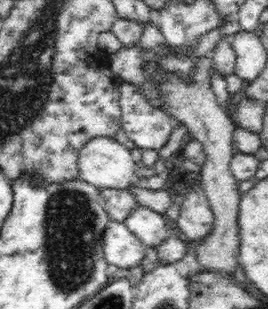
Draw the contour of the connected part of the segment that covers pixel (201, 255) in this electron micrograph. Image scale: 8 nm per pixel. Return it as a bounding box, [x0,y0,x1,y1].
[142,48,241,278]

